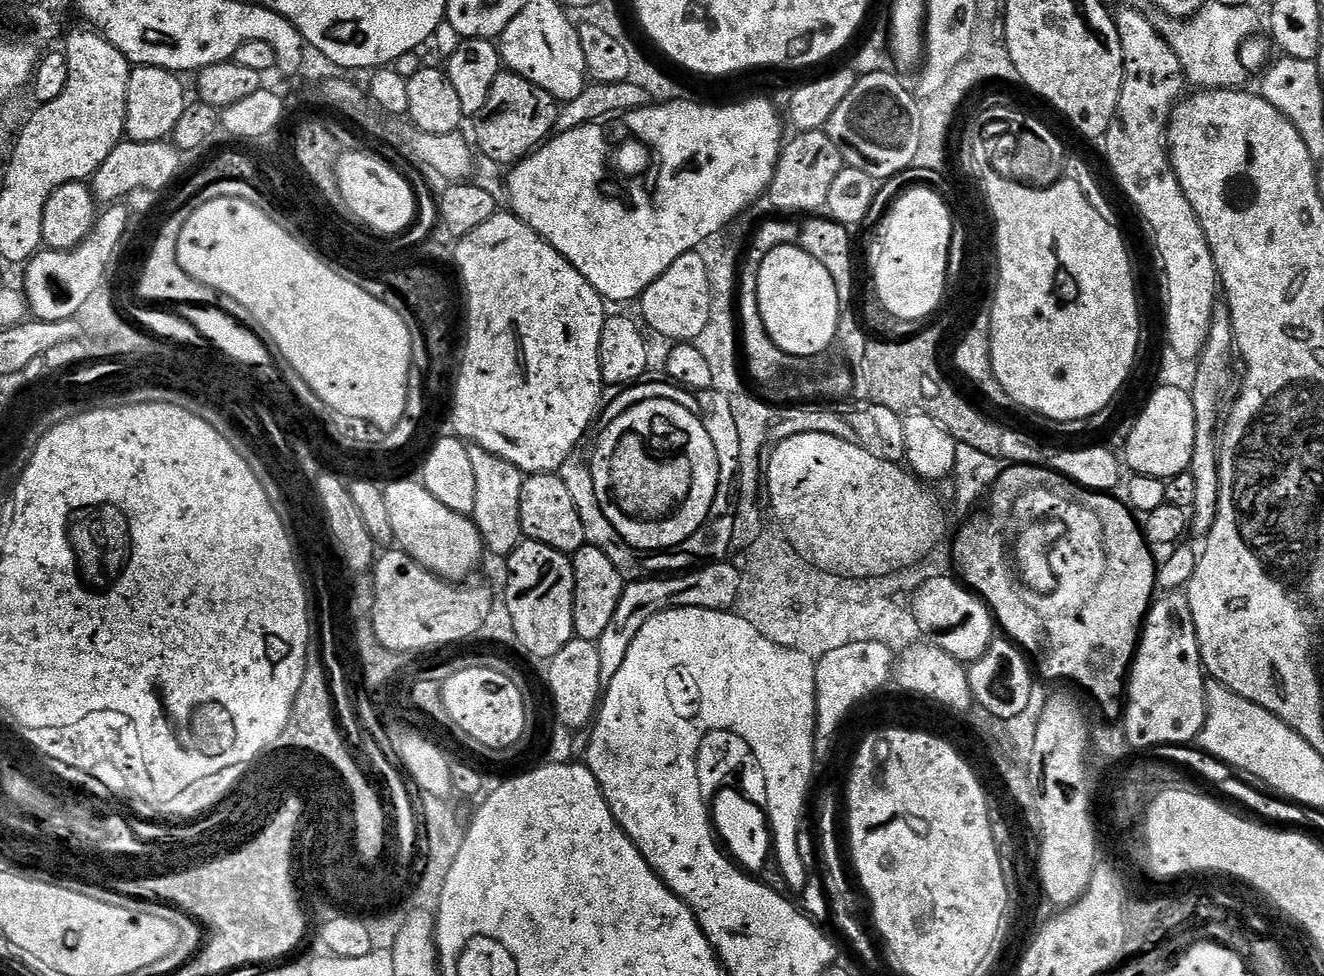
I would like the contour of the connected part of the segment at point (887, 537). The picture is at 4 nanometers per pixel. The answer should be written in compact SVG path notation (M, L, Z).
M804 433L790 437L771 449L766 460L766 500L772 503L772 512L780 523L779 531L784 539L789 540L796 548L796 553L804 557L815 568L832 568L832 572L847 576L880 576L883 572L892 572L892 568L900 568L926 559L933 551L941 547L944 536L944 512L940 509L942 500L935 491L932 492L925 481L917 478L907 467L894 461L874 457L860 443L846 442L842 438L830 437L828 434Z

